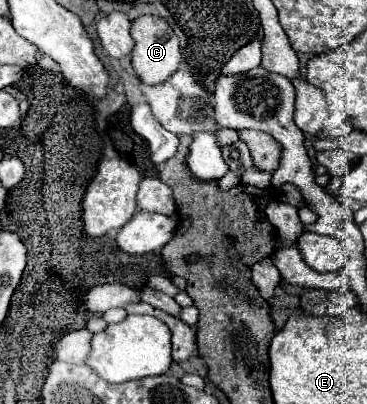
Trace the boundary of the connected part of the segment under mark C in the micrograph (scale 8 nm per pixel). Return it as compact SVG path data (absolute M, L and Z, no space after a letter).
M139 16L137 20L133 20L131 36L135 40L135 46L133 46L133 52L131 52L131 64L133 64L137 76L143 82L161 84L173 72L177 72L177 68L179 68L179 64L183 60L179 38L163 18L159 18L159 16Z

